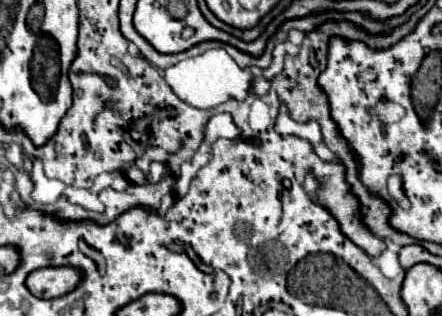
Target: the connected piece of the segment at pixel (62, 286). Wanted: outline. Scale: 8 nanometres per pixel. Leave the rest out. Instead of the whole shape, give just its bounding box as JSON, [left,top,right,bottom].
[25,267,83,299]

